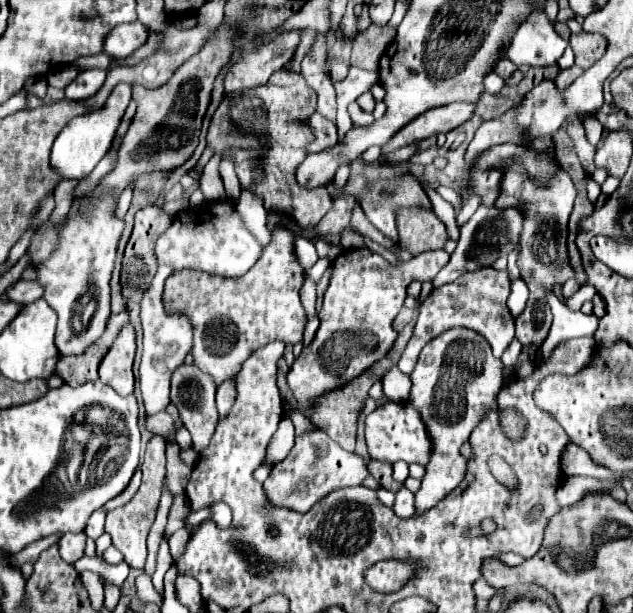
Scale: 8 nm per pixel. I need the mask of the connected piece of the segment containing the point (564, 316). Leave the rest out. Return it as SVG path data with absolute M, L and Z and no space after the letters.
M546 291L550 295L546 295L546 301L552 309L554 315L554 323L552 329L548 333L548 337L544 339L542 347L536 351L536 365L546 365L546 361L550 359L552 351L556 349L558 343L572 339L572 337L594 337L596 329L598 329L598 317L594 313L586 315L582 311L572 311L566 305L560 303L560 299L556 297L554 291Z

